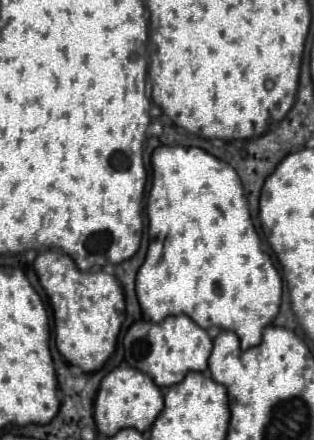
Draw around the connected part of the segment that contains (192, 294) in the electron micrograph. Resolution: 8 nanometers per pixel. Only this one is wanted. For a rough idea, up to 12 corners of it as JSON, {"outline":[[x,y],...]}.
{"outline":[[157,146],[147,320],[257,346],[281,302],[237,172]]}

